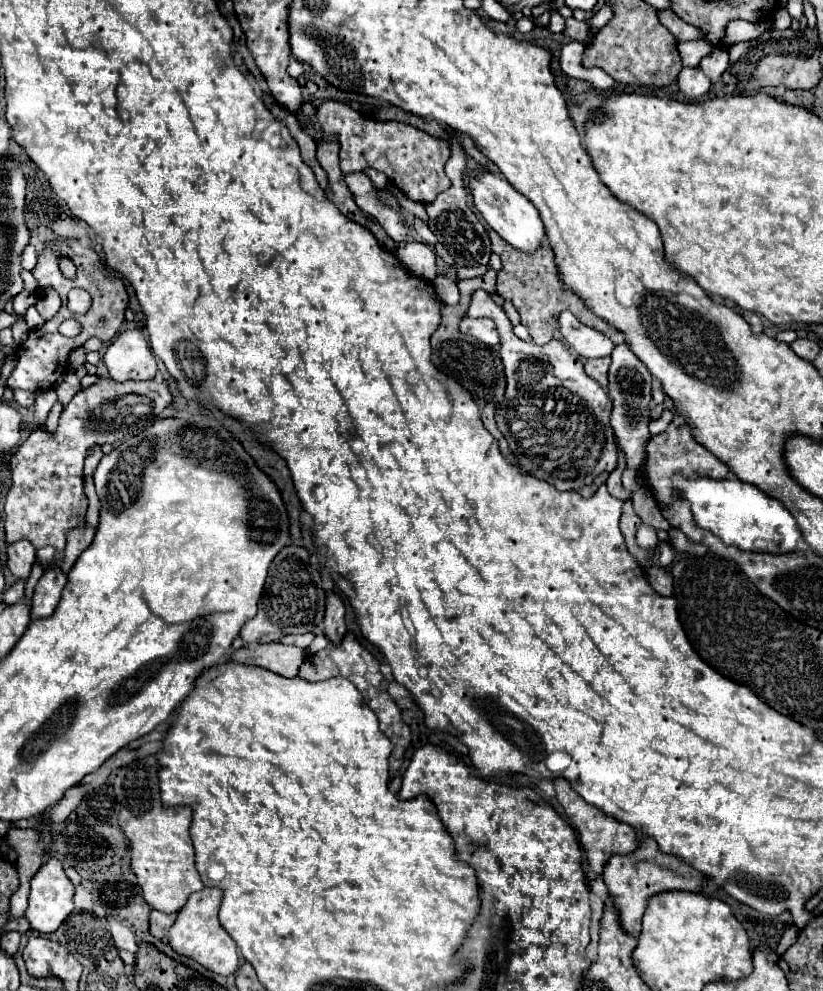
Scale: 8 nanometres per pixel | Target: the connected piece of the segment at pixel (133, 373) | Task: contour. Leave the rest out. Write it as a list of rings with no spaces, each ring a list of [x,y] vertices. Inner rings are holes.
[[[141,330],[121,332],[107,348],[103,362],[115,382],[151,380],[157,374],[157,360]]]

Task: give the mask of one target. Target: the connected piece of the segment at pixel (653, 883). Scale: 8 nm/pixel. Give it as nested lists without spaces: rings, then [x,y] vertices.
[[[647,836],[639,842],[635,852],[627,854],[627,856],[617,856],[617,860],[609,860],[603,870],[603,880],[609,888],[609,894],[613,894],[615,902],[617,902],[617,910],[621,910],[619,916],[621,916],[623,928],[633,936],[639,936],[641,916],[645,912],[645,904],[647,904],[649,896],[665,892],[665,890],[701,892],[705,874],[695,872],[695,868],[685,864],[681,858],[661,852],[657,842]]]

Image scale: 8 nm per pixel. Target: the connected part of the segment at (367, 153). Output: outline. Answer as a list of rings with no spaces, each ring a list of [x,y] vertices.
[[[311,100],[301,106],[301,114],[307,120],[317,120],[321,126],[323,138],[337,138],[341,146],[341,170],[343,174],[349,172],[363,172],[367,168],[375,168],[383,172],[407,198],[429,204],[437,198],[437,194],[449,188],[449,178],[445,176],[445,162],[449,158],[449,146],[443,138],[429,136],[409,124],[401,122],[377,122],[371,116],[363,116],[351,106],[325,100],[323,104],[315,106]]]

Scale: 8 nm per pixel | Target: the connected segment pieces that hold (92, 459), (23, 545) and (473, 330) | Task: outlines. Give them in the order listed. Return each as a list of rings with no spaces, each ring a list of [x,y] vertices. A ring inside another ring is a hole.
[[[93,446],[93,448],[89,450],[89,454],[87,454],[87,458],[85,458],[85,476],[91,476],[91,474],[93,474],[93,470],[97,468],[101,456],[103,456],[101,446]]]
[[[19,540],[7,546],[7,564],[17,580],[29,580],[31,566],[35,562],[35,548],[27,540]]]
[[[463,318],[459,324],[459,330],[481,340],[487,346],[497,346],[499,344],[499,336],[495,330],[493,320],[489,318],[481,318],[481,320],[471,320],[471,318]]]

